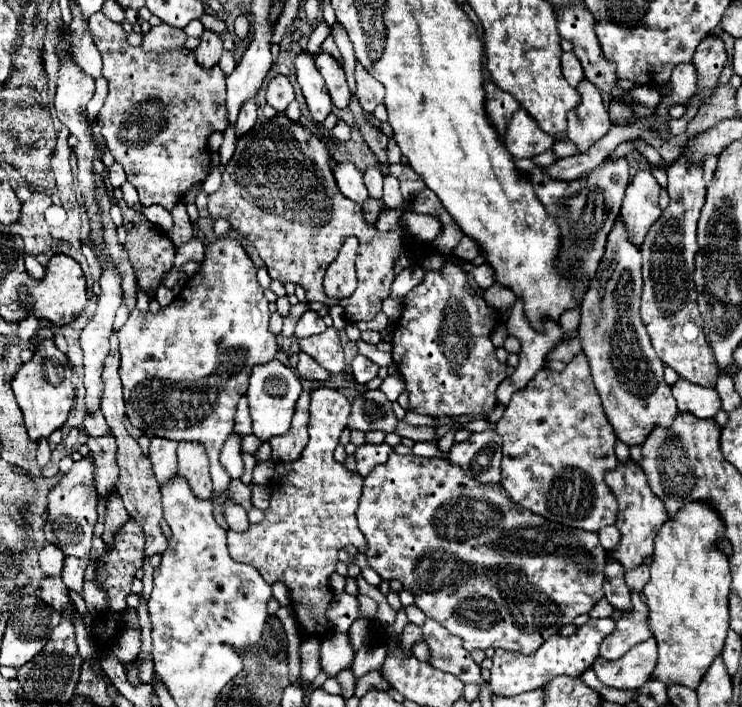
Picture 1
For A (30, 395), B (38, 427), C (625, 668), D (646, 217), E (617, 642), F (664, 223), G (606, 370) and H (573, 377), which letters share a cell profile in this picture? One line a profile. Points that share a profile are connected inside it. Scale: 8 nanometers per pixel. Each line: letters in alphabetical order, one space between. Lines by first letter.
A B
C
D
E
F
G
H

